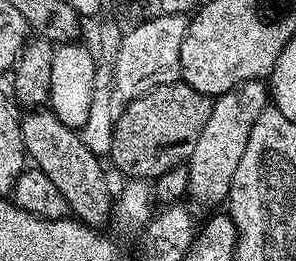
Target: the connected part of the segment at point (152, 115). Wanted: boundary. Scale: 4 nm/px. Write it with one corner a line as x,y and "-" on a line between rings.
177,80
172,85
158,85
150,89
145,95
134,97
126,102
121,112
114,118
112,131
112,147
109,161
131,179
154,179
169,171
184,156
185,150
192,146
205,123
209,120
212,98
206,97
201,91
189,87
184,81

